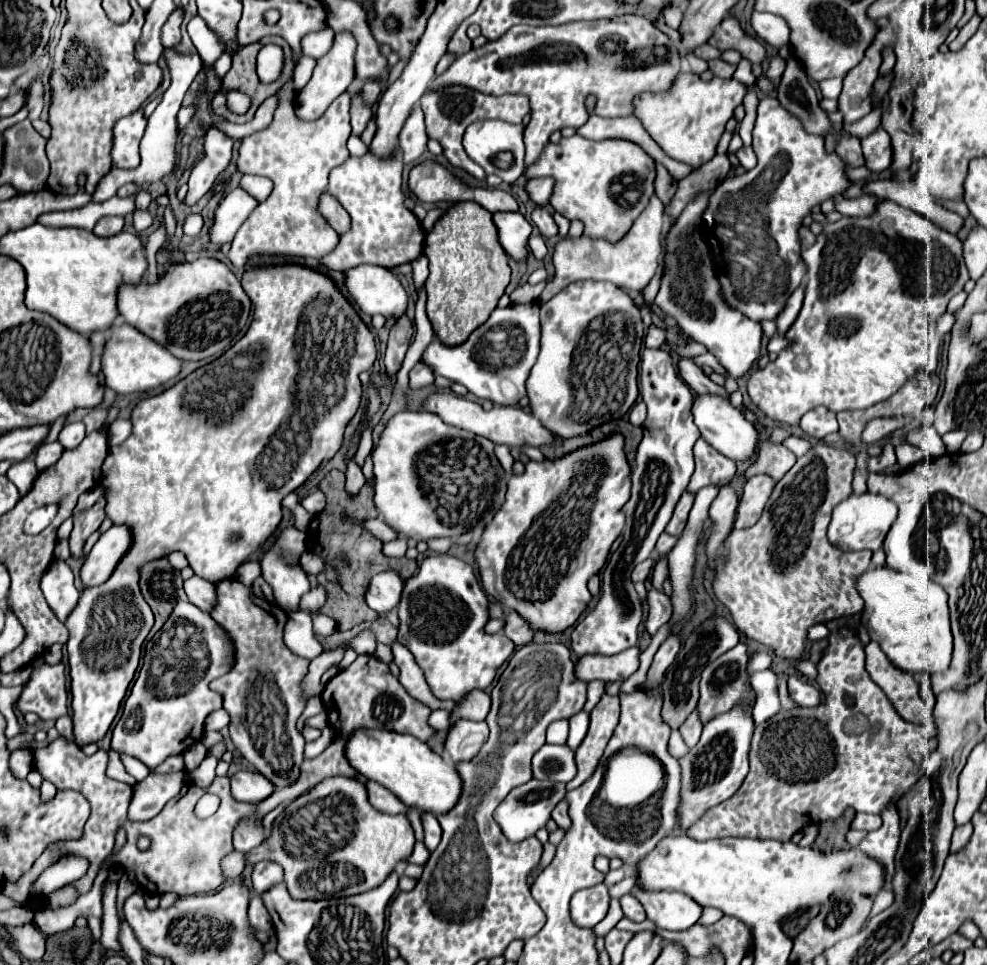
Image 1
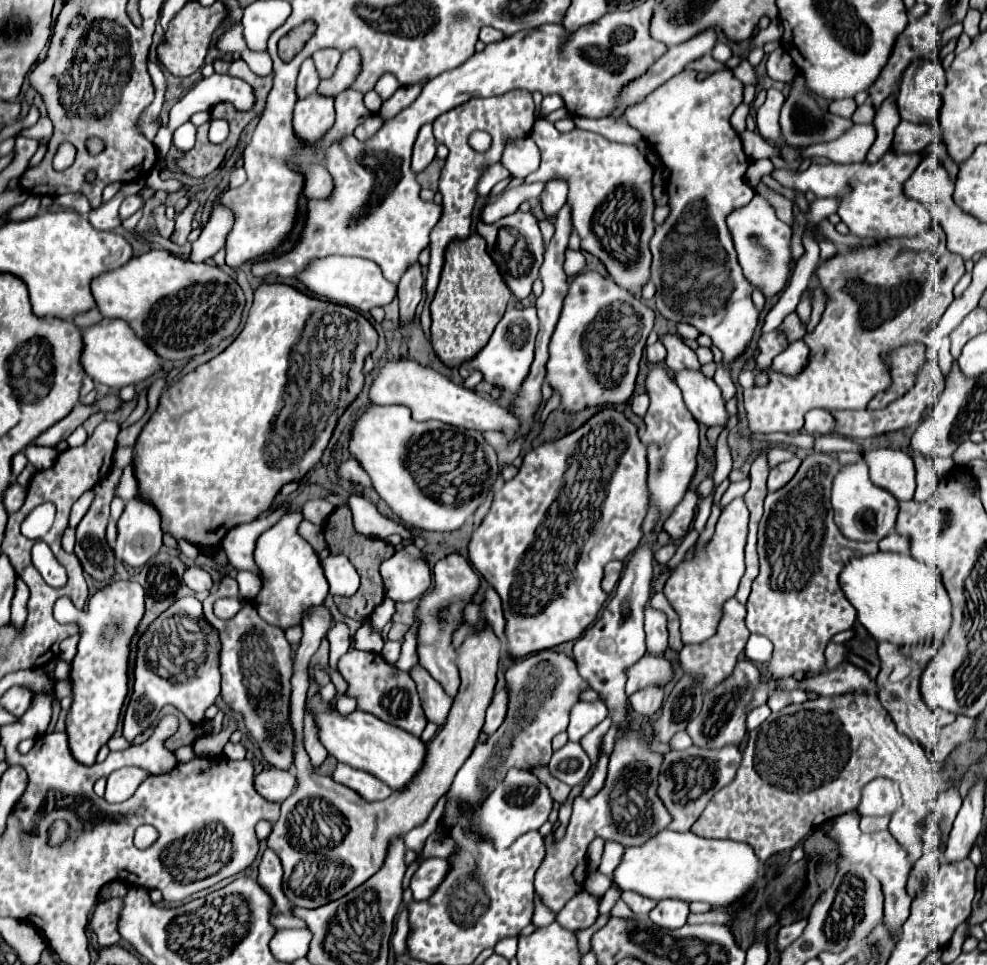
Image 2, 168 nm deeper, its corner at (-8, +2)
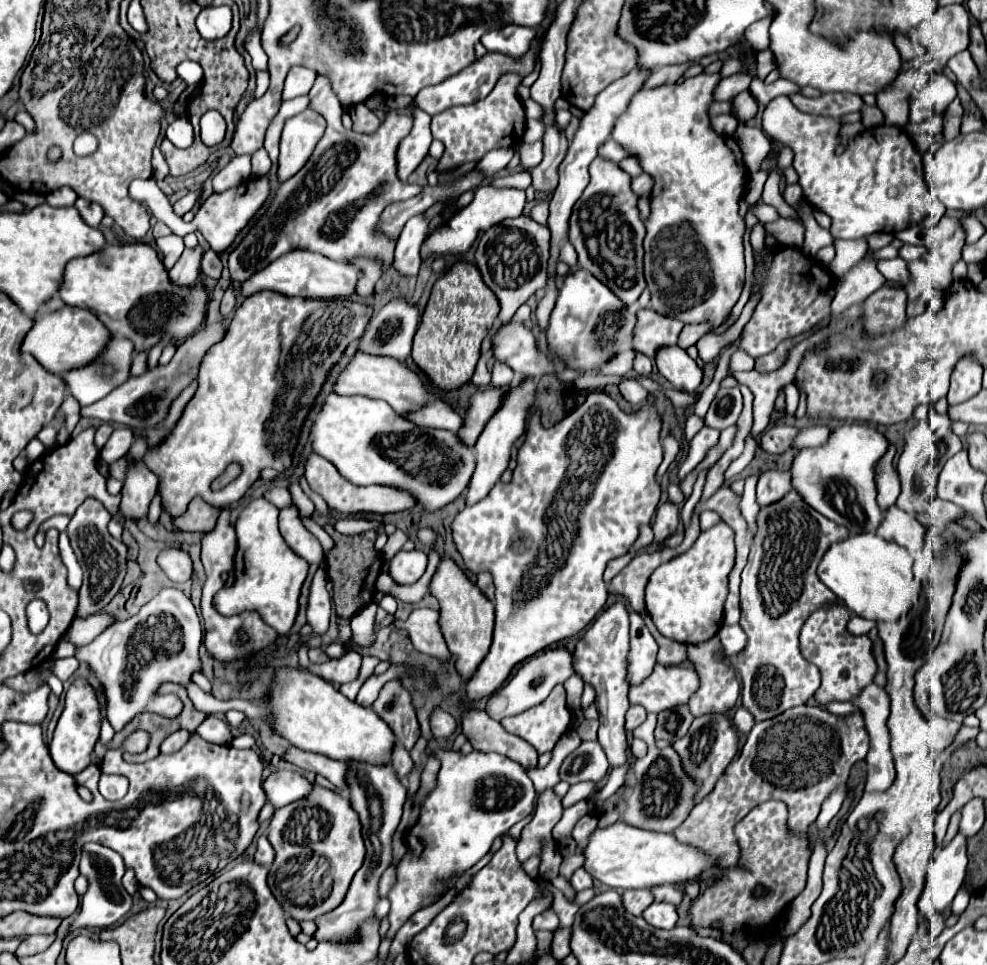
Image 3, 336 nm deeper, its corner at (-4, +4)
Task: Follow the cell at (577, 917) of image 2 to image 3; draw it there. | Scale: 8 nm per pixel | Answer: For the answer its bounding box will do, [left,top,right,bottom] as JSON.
[533,909,557,931]

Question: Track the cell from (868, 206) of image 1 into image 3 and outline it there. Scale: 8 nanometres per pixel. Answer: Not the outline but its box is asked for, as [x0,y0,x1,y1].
[763,97,929,239]

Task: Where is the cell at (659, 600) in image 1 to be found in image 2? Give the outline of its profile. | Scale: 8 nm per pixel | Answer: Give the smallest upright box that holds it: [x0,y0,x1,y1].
[645,607,667,653]

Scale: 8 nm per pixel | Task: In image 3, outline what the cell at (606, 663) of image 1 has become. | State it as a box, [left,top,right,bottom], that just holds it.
[629,665,699,713]

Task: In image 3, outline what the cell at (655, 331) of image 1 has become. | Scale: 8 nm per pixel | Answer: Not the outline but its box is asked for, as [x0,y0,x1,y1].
[633,353,653,377]

